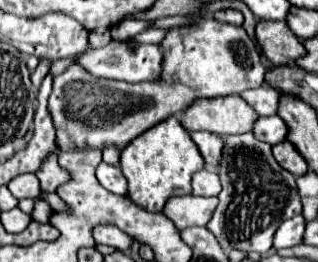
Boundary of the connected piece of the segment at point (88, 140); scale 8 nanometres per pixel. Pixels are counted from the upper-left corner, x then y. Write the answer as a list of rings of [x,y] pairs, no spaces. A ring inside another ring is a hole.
[[[213,17],[203,19],[201,23],[193,23],[189,27],[169,29],[165,39],[161,41],[163,49],[163,75],[161,81],[155,83],[137,83],[127,85],[121,81],[111,81],[103,77],[95,77],[87,73],[81,65],[71,65],[65,73],[53,79],[53,97],[59,101],[49,101],[49,115],[55,125],[57,145],[61,151],[73,149],[99,149],[103,151],[107,145],[119,145],[125,149],[135,137],[143,131],[151,129],[159,121],[183,113],[189,109],[197,99],[211,99],[211,97],[225,97],[225,95],[239,95],[247,89],[261,87],[265,81],[265,69],[261,65],[261,57],[255,49],[255,43],[247,37],[243,27],[235,27],[229,23],[219,23]]]

